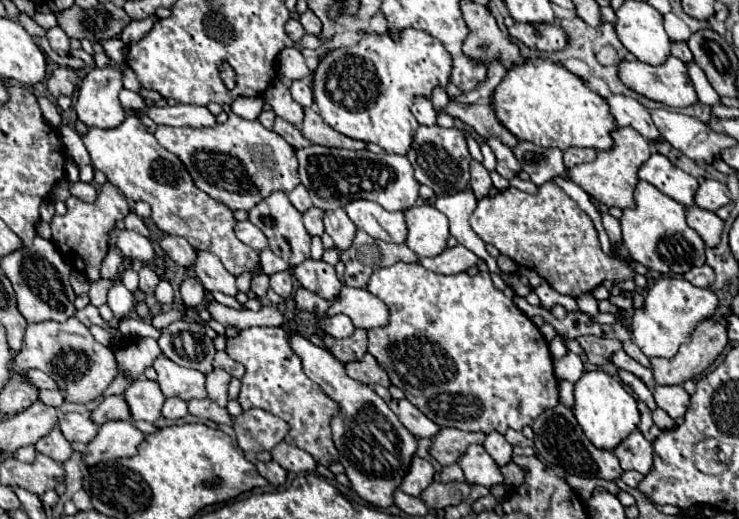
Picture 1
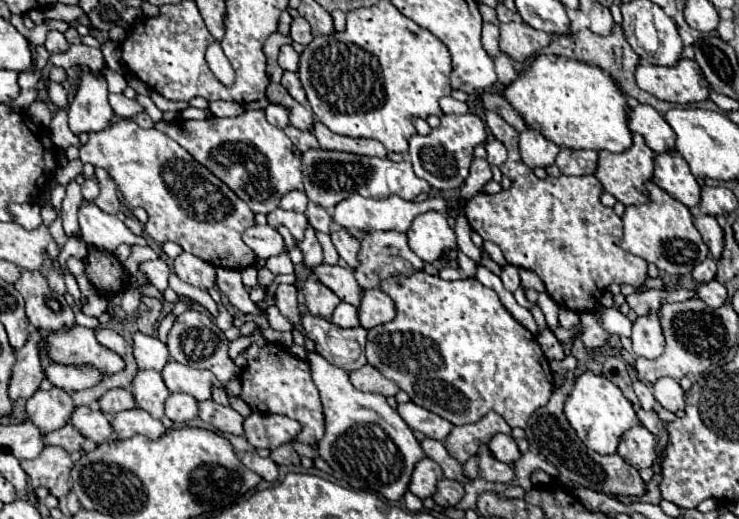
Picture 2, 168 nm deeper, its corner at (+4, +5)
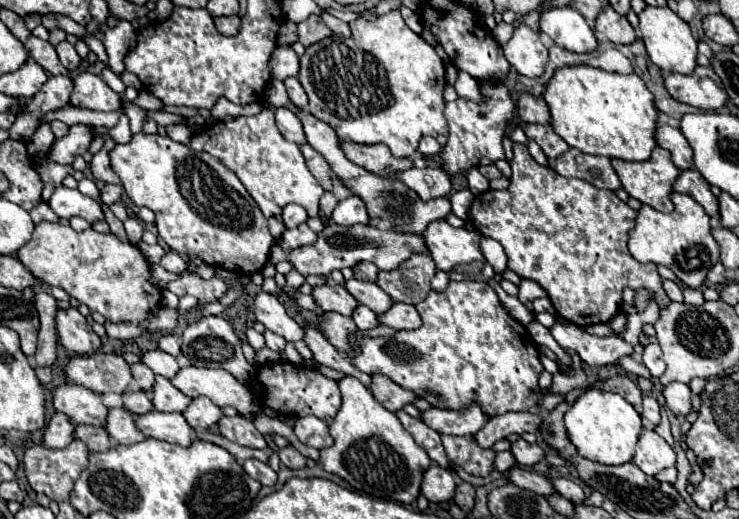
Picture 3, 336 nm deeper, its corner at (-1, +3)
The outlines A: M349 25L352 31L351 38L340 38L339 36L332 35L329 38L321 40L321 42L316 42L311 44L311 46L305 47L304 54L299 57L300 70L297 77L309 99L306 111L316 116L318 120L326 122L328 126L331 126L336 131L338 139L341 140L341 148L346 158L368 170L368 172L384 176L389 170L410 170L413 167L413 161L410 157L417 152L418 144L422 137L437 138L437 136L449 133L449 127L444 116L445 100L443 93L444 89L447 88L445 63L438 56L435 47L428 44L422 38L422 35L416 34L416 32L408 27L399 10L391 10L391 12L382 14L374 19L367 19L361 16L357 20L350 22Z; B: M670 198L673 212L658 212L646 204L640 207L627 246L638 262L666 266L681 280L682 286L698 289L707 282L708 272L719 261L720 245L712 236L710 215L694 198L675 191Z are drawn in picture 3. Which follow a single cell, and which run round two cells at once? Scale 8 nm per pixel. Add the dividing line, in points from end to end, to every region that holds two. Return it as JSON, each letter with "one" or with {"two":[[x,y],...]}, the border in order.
{"A":{"two":[[341,141],[351,141],[360,144],[383,143],[396,157],[409,157]]},"B":"one"}

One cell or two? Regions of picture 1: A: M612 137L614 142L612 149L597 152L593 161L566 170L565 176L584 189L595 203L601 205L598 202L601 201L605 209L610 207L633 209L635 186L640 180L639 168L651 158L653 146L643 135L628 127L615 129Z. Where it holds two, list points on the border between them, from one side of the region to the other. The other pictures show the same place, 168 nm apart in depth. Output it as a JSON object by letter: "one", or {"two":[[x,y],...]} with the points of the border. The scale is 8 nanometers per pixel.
{"A":"one"}

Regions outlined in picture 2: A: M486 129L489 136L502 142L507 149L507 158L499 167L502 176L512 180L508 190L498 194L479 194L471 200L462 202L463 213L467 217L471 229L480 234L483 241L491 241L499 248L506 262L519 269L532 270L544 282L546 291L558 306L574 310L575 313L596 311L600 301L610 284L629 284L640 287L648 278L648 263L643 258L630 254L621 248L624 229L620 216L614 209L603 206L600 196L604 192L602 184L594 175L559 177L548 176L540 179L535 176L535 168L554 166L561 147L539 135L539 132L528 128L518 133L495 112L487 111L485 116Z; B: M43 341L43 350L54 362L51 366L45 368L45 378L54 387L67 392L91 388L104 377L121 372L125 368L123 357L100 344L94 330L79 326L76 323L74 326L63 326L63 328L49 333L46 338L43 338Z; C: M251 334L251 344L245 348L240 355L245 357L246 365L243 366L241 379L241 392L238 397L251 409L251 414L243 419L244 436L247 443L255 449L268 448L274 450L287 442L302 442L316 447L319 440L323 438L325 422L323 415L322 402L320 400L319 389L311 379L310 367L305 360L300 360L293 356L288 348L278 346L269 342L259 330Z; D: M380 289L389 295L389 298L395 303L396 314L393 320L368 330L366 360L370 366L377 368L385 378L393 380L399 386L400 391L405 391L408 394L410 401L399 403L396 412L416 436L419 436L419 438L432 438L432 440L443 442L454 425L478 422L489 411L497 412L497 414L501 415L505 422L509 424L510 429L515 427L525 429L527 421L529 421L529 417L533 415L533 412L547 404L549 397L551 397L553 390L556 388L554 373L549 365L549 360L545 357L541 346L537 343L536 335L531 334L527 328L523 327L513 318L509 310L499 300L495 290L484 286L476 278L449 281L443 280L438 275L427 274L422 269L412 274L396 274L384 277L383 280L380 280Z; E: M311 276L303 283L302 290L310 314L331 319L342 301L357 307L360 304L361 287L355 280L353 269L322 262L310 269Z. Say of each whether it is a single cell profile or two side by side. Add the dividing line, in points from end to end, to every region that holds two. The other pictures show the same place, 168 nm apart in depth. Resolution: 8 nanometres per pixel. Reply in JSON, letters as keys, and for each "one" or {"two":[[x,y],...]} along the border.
{"A":{"two":[[518,133],[517,143],[520,158],[532,170]]},"B":{"two":[[53,363],[95,367],[104,376]]},"C":{"two":[[252,412],[271,411],[293,418],[299,424],[299,430],[295,438]]},"D":{"two":[[409,401],[413,401],[437,413],[453,425]]},"E":{"two":[[311,276],[318,279],[342,300]]}}

